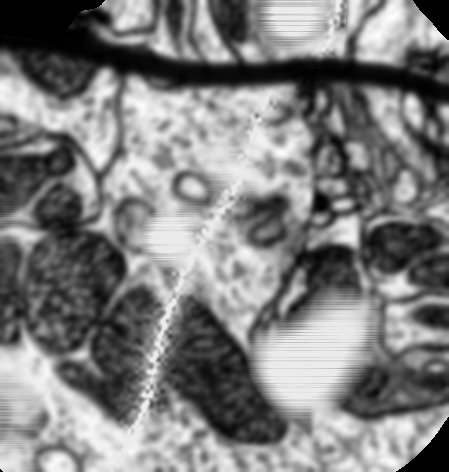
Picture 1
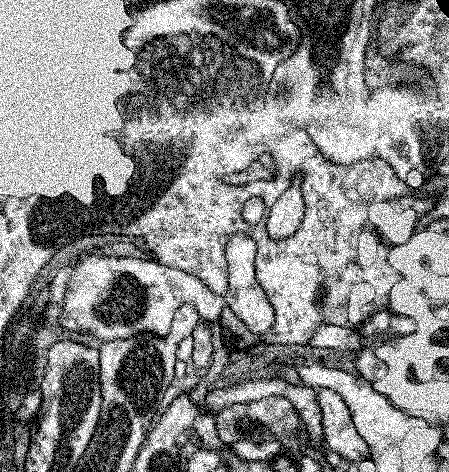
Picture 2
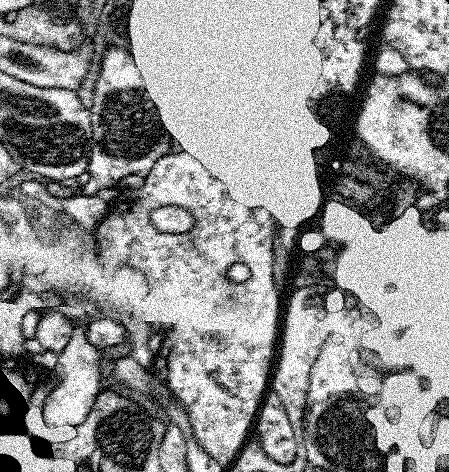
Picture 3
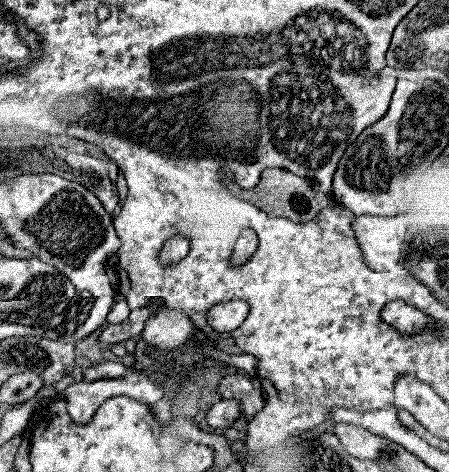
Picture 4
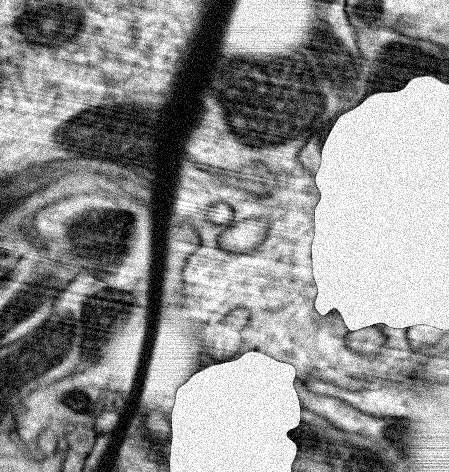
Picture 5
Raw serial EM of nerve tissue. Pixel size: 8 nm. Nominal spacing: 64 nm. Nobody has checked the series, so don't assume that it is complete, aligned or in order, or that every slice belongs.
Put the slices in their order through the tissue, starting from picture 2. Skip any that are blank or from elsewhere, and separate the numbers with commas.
2, 5, 1, 3, 4

